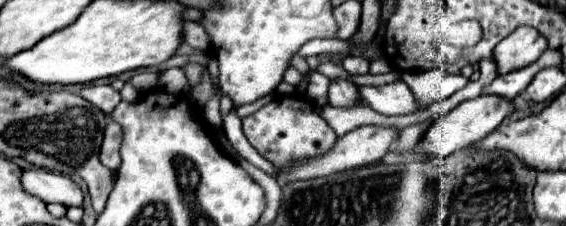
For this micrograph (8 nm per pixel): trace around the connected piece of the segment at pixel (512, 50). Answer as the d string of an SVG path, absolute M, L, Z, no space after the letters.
M523 26L509 34L503 42L499 42L499 48L495 48L493 58L497 60L499 74L503 74L525 68L527 64L535 62L547 48L549 44L545 36L535 32L535 28Z

